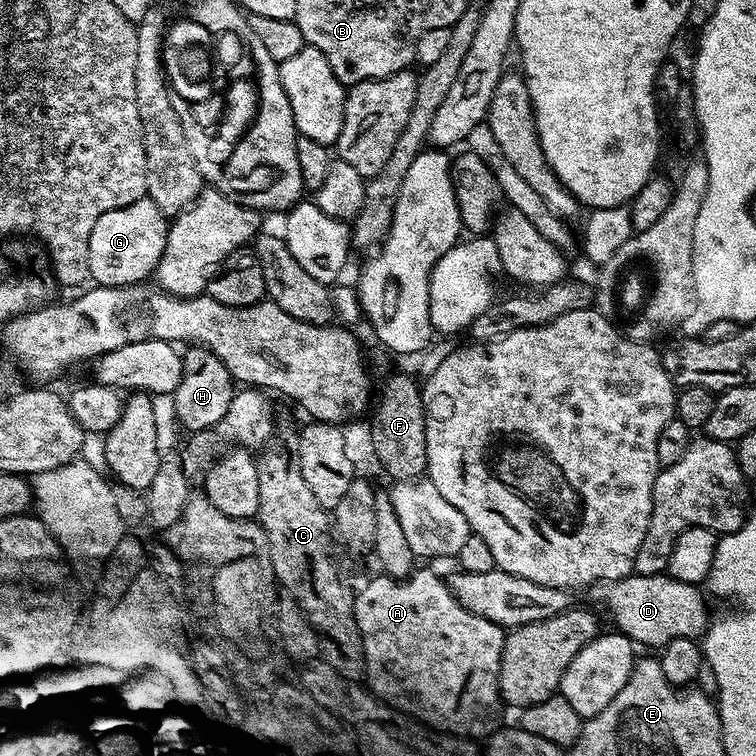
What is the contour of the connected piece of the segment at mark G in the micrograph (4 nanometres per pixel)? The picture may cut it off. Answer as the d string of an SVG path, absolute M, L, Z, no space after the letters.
M147 198L102 214L94 222L94 230L90 230L88 276L96 279L93 281L102 288L121 288L147 281L147 276L149 279L156 271L162 250L166 250L169 223L169 217Z

